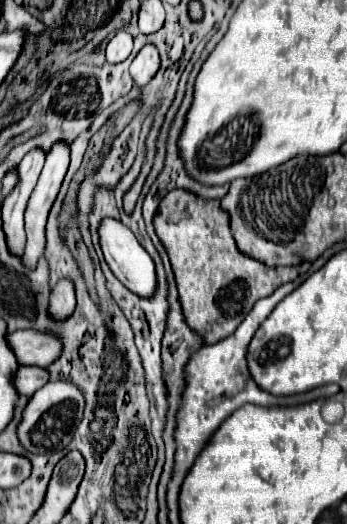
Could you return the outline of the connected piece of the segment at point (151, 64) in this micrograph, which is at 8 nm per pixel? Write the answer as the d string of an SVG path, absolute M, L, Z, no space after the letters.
M145 44L131 62L131 76L139 86L145 86L159 70L159 54L153 44Z

